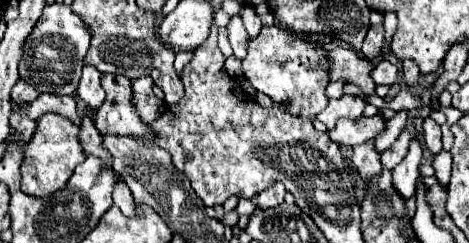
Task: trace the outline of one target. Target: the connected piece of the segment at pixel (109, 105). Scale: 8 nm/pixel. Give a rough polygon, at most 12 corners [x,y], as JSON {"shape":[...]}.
{"shape":[[102,75],[106,101],[94,127],[108,135],[156,135],[134,105],[124,75]]}

